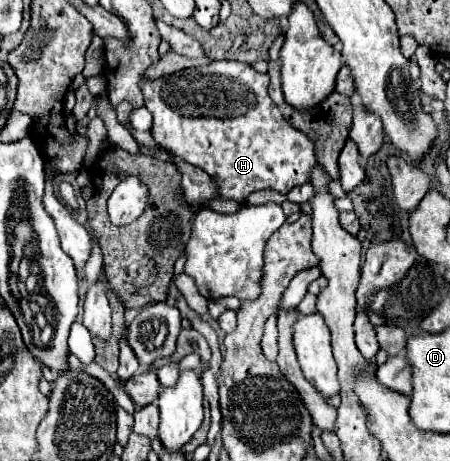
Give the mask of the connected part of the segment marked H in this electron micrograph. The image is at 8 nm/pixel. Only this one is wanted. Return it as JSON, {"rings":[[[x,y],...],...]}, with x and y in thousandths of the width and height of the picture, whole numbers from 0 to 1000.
{"rings":[[[507,130],[413,148],[347,174],[316,169],[320,234],[329,234],[338,247],[338,299],[356,321],[462,373],[484,399],[489,430],[547,438],[556,416],[587,408],[640,421],[653,403],[671,403],[689,390],[689,364],[702,356],[698,308],[676,286],[649,278],[627,243],[618,243],[613,226],[596,208],[596,182],[596,161],[569,156],[556,139]]]}

